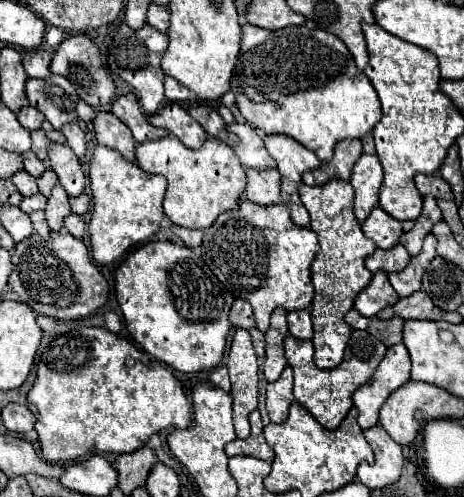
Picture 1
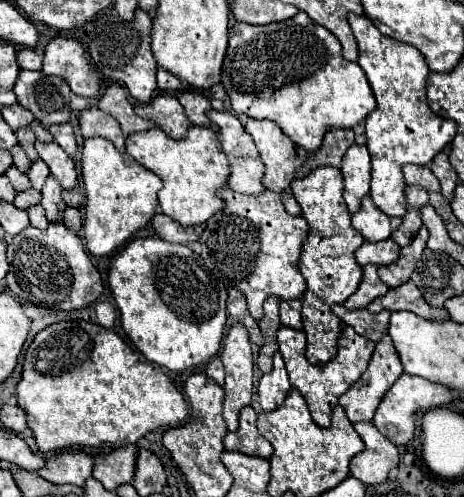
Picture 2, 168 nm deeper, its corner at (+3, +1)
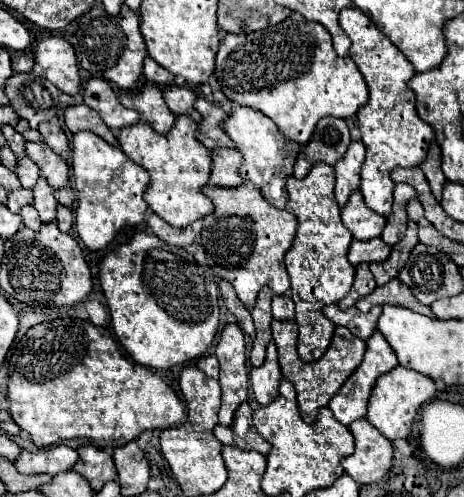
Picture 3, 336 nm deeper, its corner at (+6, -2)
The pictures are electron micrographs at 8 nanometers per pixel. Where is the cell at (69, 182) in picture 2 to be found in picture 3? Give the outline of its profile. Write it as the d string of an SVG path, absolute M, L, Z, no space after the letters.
M25 142L25 152L39 166L41 176L49 182L51 188L57 190L57 188L67 186L67 182L69 182L69 166L47 144L43 144L43 142L39 142L39 144Z

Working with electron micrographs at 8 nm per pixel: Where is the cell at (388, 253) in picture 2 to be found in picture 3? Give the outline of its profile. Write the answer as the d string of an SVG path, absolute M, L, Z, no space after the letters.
M373 238L367 242L353 240L347 258L353 266L357 266L361 262L379 262L379 260L383 262L383 260L387 260L389 254L391 254L391 246L385 244L381 238Z

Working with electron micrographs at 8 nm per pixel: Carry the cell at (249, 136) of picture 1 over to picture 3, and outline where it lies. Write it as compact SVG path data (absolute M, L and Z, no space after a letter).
M199 96L195 100L195 108L201 114L201 122L197 126L197 140L201 140L201 144L209 150L219 148L219 146L235 148L235 144L229 140L229 136L221 130L221 122L227 118L227 114L213 102L205 100L203 96Z

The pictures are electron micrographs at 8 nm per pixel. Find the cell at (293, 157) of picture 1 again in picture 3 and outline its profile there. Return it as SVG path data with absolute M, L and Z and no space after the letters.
M235 106L229 114L229 118L223 122L225 134L235 142L237 150L243 154L241 162L241 178L253 182L267 202L271 202L277 208L287 206L287 188L285 180L293 176L293 162L299 154L299 144L295 140L285 138L277 128L275 122L269 120L263 112L249 108L249 106Z

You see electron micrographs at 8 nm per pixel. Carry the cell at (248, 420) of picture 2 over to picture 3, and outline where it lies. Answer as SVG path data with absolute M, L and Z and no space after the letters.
M243 402L235 410L235 420L233 420L231 426L217 424L217 428L213 432L215 432L215 438L221 444L227 444L227 446L237 446L237 448L245 448L245 450L257 450L261 454L267 454L271 450L271 444L265 438L261 438L261 434L253 426L253 422L251 422L251 406L247 402Z

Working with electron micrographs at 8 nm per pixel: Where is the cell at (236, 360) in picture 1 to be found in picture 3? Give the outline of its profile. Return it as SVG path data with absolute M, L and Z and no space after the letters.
M227 324L221 332L219 344L215 348L219 358L219 386L223 394L223 404L219 410L219 422L229 426L239 404L247 400L247 368L245 368L245 338L237 324Z

